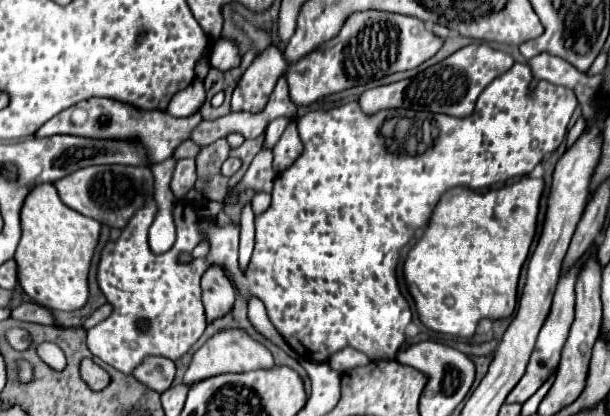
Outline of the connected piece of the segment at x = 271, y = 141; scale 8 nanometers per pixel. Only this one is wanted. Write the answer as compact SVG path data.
M281 117L273 120L265 130L265 139L263 147L271 148L275 146L275 142L279 140L279 136L283 134L283 130L287 128L287 124L291 122L291 118Z

